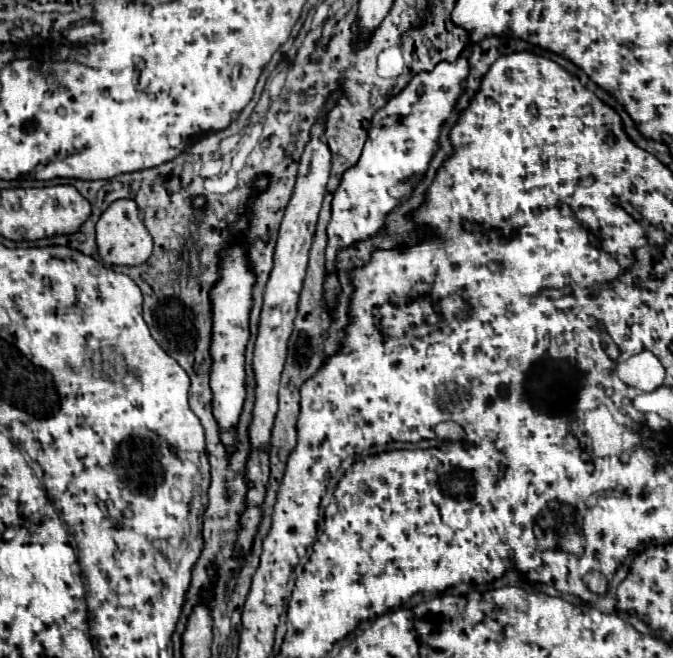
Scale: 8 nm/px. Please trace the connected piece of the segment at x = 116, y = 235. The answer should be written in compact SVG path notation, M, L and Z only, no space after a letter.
M130 198L116 200L104 210L100 220L96 222L96 242L102 260L114 266L140 266L152 254L152 236L148 234L144 222L140 220L138 206Z

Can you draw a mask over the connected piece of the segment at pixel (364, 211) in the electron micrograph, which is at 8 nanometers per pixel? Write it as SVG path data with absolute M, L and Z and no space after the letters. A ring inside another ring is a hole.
M464 50L464 54L460 54L460 58L454 64L440 62L434 66L434 70L416 74L398 96L392 96L374 114L372 126L368 132L368 140L362 148L362 156L358 158L358 162L352 168L348 168L342 174L340 186L334 192L334 200L332 200L332 218L330 218L328 230L326 230L328 246L326 246L326 280L324 280L324 304L328 306L328 310L334 310L336 298L340 294L340 282L336 276L336 254L360 240L368 240L370 236L376 236L378 230L384 226L386 216L402 202L402 198L394 198L390 190L394 190L396 186L400 186L404 182L410 182L414 186L414 182L418 184L418 180L426 174L426 170L438 150L442 124L448 120L450 112L454 110L456 100L464 92L464 82L468 78L468 54L470 54L470 50Z

